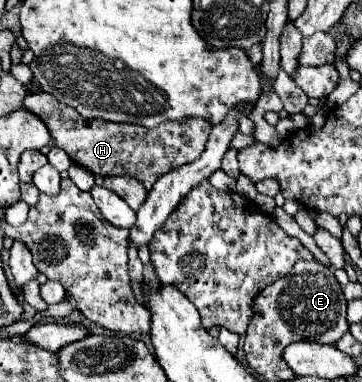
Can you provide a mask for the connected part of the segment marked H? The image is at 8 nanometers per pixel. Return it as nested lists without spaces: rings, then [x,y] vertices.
[[[43,90],[29,92],[23,100],[23,106],[45,122],[55,146],[65,150],[73,164],[79,164],[97,176],[129,174],[141,180],[145,188],[153,188],[153,184],[169,170],[193,162],[205,150],[207,136],[211,132],[211,124],[201,118],[187,120],[185,124],[161,124],[161,128],[153,130],[137,128],[135,124],[115,124],[99,118],[89,120],[83,118],[75,108],[61,104]]]

